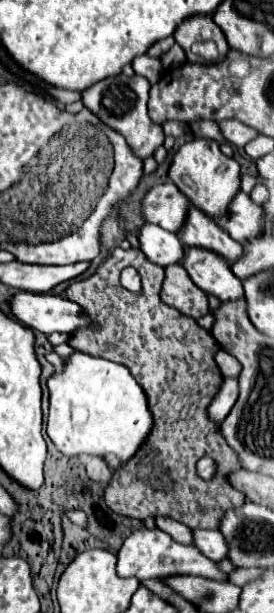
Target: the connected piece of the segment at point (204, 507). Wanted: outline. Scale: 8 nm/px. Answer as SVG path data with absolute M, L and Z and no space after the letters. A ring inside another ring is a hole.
M120 246L112 248L110 256L96 268L96 272L92 276L72 282L62 292L62 298L76 302L88 314L88 318L92 318L92 322L96 322L96 330L76 330L76 334L70 334L68 344L78 352L106 358L106 360L126 366L130 370L130 374L134 376L134 380L144 388L144 394L148 398L148 408L152 410L152 418L154 418L152 438L148 438L148 442L128 462L124 462L120 468L112 470L112 480L108 482L108 486L104 490L106 506L116 514L138 518L138 520L144 520L148 516L152 516L152 518L168 516L168 518L174 518L174 520L186 524L192 530L194 528L218 530L222 512L228 508L242 506L246 502L244 494L234 490L226 480L228 472L240 470L240 464L236 462L236 454L220 436L220 432L218 432L220 426L214 424L206 414L210 400L214 398L214 394L218 392L218 388L222 384L222 374L214 362L218 344L208 330L204 330L196 324L196 320L184 316L182 312L178 312L176 308L168 306L160 300L162 282L164 282L164 268L148 262L140 250L136 250L136 248L122 250ZM126 266L132 266L138 270L138 274L142 278L140 294L132 294L130 290L122 288L118 278L120 278L122 268L126 268ZM202 456L210 456L210 458L214 458L214 462L218 462L218 470L210 480L202 480L196 474L196 462Z

